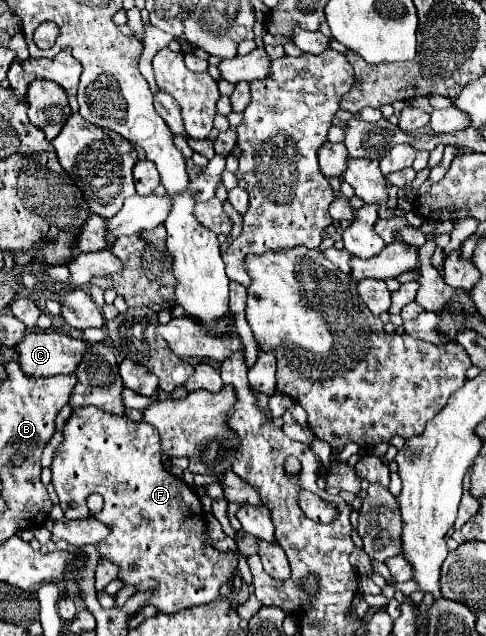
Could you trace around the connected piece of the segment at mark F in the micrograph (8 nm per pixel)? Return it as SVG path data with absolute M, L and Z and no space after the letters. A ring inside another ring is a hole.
M86 406L72 412L62 436L64 440L56 448L50 466L52 486L60 498L60 508L70 520L94 518L110 528L108 538L98 544L98 554L100 560L110 560L118 566L118 580L122 580L124 586L134 586L138 592L150 592L146 606L154 606L156 612L162 614L214 602L220 596L220 588L234 578L238 554L222 552L212 546L198 494L180 478L166 472L160 462L160 436L156 436L156 428L146 422L134 422L126 416L116 416L94 406ZM94 492L104 498L104 508L96 514L92 514L86 506L86 498Z

